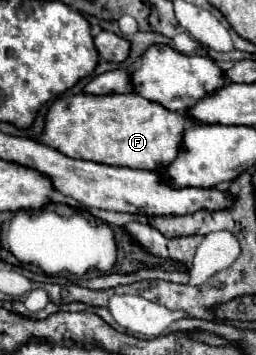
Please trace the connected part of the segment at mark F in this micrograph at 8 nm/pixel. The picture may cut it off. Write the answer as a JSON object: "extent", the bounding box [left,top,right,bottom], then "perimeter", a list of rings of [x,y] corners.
{"extent":[39,94,195,170],"perimeter":[[[77,94],[59,98],[47,112],[45,132],[39,142],[69,158],[93,160],[109,166],[163,170],[183,152],[183,134],[195,120],[187,112],[173,112],[141,94]]]}

